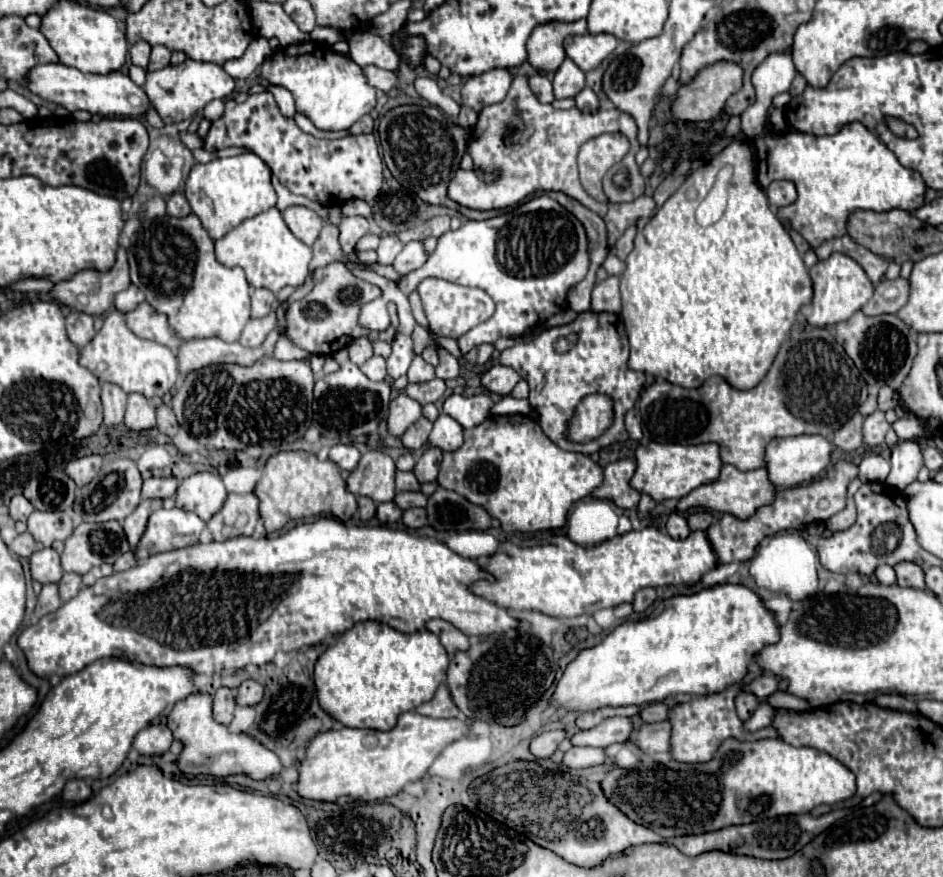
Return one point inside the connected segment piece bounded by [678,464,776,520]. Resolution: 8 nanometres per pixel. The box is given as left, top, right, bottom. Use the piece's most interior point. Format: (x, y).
(740, 493)

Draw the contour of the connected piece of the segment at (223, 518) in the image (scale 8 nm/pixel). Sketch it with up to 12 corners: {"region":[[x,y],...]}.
{"region":[[228,494],[208,528],[214,540],[252,536],[256,494]]}

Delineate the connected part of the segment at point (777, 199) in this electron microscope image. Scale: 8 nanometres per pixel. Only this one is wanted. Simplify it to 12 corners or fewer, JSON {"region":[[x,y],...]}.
{"region":[[776,180],[766,188],[772,206],[788,206],[796,200],[796,186]]}

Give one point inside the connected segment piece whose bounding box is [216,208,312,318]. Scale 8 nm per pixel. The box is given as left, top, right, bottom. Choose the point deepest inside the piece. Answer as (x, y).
(272, 257)

